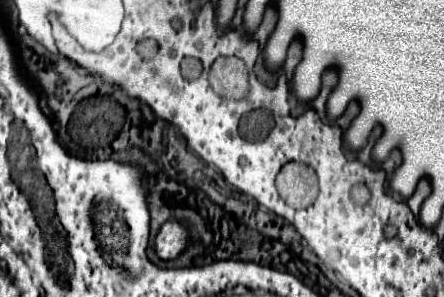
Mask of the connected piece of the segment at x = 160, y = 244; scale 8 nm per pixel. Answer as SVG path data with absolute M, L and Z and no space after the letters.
M168 221L160 227L160 231L154 239L156 255L164 261L170 261L170 259L178 257L178 253L186 247L186 241L188 241L186 229L178 221Z

